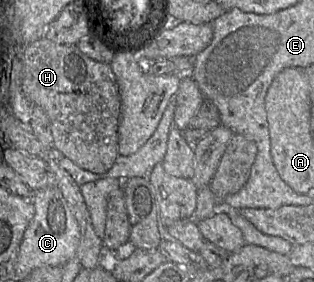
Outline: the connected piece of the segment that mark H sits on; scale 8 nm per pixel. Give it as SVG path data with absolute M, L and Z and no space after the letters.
M44 37L24 47L20 55L22 63L23 94L34 105L41 107L47 114L51 125L54 148L57 149L59 152L61 152L64 155L64 157L70 159L72 162L74 162L82 169L88 170L96 174L103 174L107 172L112 167L116 158L119 155L118 125L120 119L120 105L121 105L118 85L110 64L97 62L89 58L88 56L83 54L76 45L57 44Z

